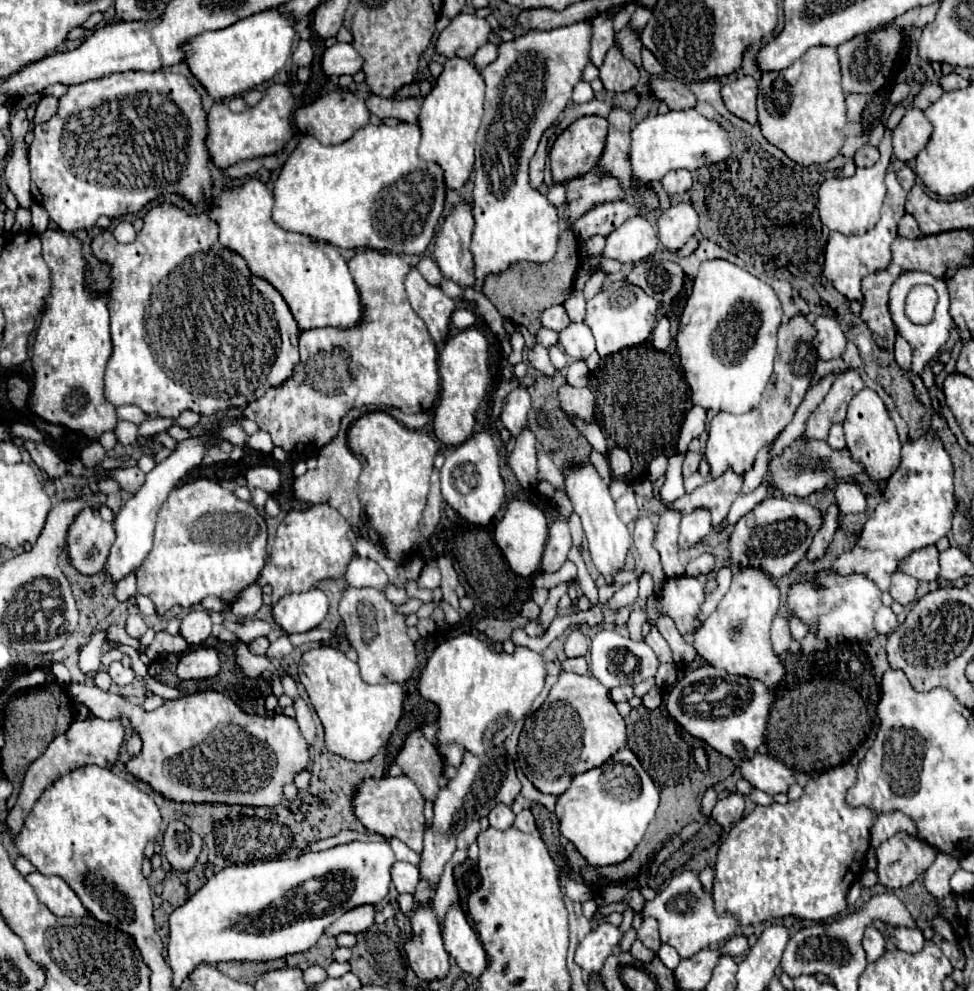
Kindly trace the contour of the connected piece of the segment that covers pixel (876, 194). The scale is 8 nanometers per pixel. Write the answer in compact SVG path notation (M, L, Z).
M886 127L884 139L880 143L880 161L872 167L860 167L856 173L848 179L828 179L820 185L818 191L818 213L822 225L826 225L830 231L838 231L842 235L864 235L868 233L880 219L882 201L886 195L884 175L890 165L892 155L892 131Z

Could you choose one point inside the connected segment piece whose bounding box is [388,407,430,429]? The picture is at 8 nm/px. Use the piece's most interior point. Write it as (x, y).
(417, 420)

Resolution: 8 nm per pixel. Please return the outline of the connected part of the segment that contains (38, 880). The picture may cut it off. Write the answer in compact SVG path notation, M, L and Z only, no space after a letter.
M38 871L30 873L26 881L34 887L40 903L44 903L54 915L58 917L84 917L88 911L82 907L76 893L60 879L60 877L46 877Z

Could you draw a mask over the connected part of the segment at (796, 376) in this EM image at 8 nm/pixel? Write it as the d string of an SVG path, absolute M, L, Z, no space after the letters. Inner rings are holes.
M796 315L790 323L780 325L778 329L778 355L774 361L774 375L764 391L760 405L744 415L718 413L710 421L708 443L706 443L706 461L710 465L710 475L720 477L726 469L734 469L734 473L744 475L752 469L754 459L760 449L768 447L776 441L776 437L784 431L784 427L792 421L798 405L802 403L812 373L816 369L816 349L812 345L816 329L806 321L804 315Z

